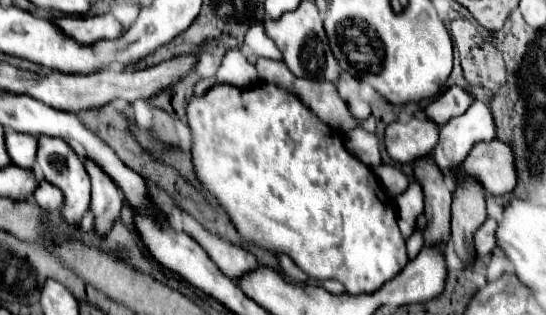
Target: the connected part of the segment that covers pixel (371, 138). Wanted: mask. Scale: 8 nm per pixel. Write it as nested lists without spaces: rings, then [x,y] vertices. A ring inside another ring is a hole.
[[[356,127],[346,133],[346,149],[368,167],[376,167],[382,163],[378,137],[374,133],[364,131],[362,127]]]

